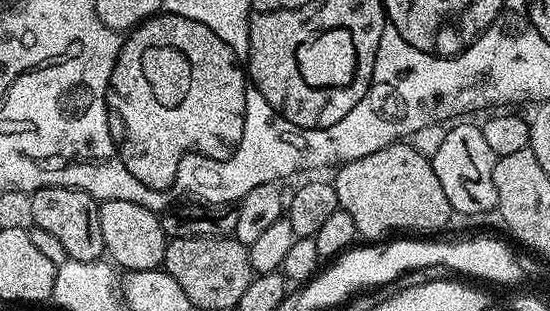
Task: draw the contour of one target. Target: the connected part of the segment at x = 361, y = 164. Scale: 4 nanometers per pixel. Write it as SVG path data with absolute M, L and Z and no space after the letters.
M410 142L390 143L385 149L377 149L377 153L369 153L369 157L361 157L342 164L334 175L333 182L337 189L339 210L353 217L353 225L357 225L359 235L367 238L364 240L382 240L384 238L382 235L386 231L395 231L391 233L439 231L453 218L449 197L445 197L445 189L441 189L441 181L437 181L437 173L433 173L431 160L417 153L417 149L413 149Z

